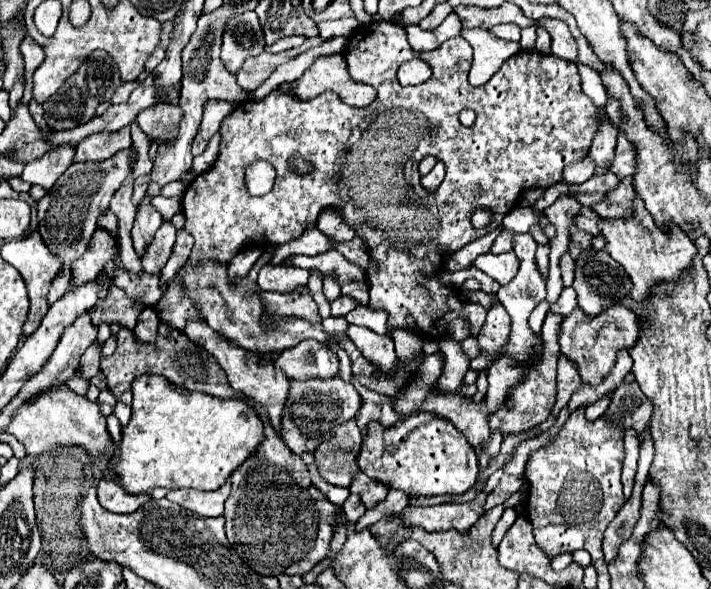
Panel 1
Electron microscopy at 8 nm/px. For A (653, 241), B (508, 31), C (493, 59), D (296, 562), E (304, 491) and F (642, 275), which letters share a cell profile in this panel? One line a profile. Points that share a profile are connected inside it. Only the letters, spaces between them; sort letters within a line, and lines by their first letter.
A F
B
C
D E

